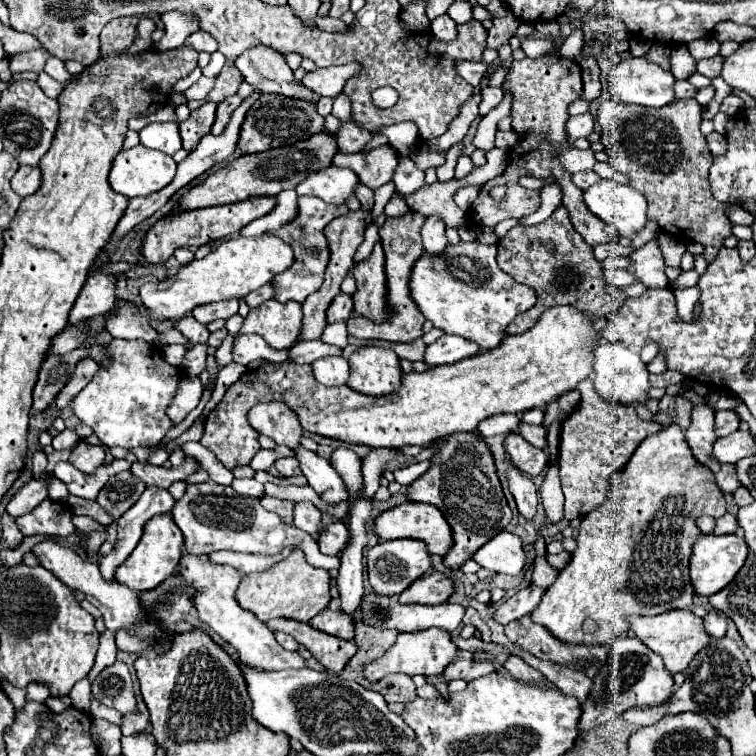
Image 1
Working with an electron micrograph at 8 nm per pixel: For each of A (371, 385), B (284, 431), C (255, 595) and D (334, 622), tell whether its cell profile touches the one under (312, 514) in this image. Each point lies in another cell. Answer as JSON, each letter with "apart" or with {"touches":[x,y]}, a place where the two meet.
{"A":"apart","B":"apart","C":"apart","D":"apart"}

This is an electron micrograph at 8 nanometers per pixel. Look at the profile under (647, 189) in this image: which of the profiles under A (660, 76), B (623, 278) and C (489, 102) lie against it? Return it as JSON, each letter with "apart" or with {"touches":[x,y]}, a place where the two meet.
{"A":{"touches":[639,104]},"B":"apart","C":"apart"}

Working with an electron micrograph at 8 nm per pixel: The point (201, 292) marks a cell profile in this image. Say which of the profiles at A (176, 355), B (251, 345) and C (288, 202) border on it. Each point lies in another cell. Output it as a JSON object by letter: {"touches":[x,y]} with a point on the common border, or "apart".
{"A":"apart","B":"apart","C":{"touches":[256,235]}}

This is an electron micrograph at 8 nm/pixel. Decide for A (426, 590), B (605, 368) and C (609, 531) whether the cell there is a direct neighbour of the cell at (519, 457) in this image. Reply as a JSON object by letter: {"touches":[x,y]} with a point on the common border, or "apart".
{"A":"apart","B":"apart","C":"apart"}

